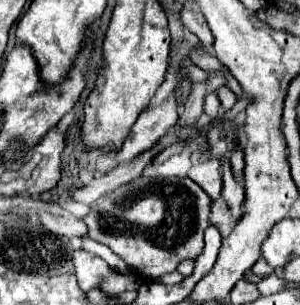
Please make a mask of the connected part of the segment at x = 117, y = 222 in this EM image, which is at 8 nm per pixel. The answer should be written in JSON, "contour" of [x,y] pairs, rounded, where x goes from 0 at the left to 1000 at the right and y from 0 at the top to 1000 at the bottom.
{"contour":[[[547,580],[453,593],[353,639],[280,711],[293,777],[360,803],[393,843],[440,869],[480,915],[520,915],[587,889],[613,849],[647,849],[680,810],[680,751],[700,738],[700,646],[640,587]]]}

